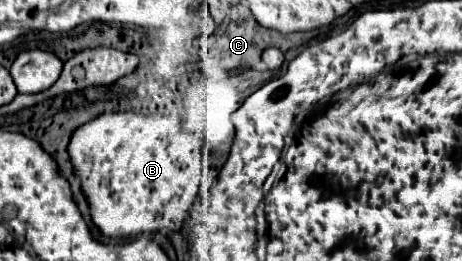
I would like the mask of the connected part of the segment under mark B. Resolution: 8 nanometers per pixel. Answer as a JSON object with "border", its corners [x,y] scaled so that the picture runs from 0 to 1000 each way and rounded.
{"border":[[[223,429],[154,513],[145,582],[158,659],[171,682],[175,728],[188,759],[197,843],[219,881],[219,897],[236,912],[297,912],[314,889],[344,889],[353,874],[374,889],[392,881],[444,682],[439,536],[396,506],[392,460],[361,429]]]}

